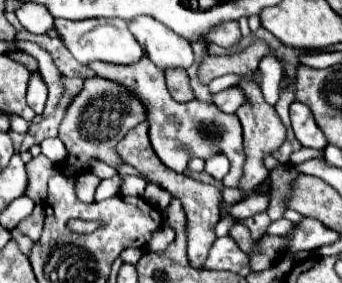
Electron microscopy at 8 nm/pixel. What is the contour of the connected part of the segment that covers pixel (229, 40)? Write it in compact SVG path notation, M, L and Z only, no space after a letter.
M223 22L217 28L213 28L207 36L209 42L215 42L227 50L231 50L233 46L239 44L241 40L241 32L239 32L239 22Z

